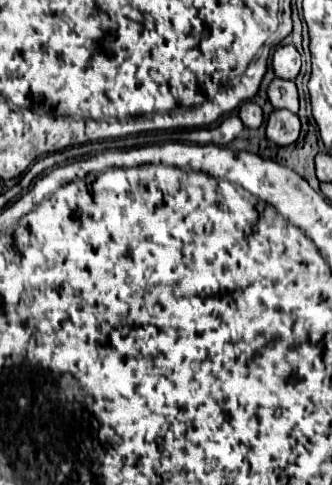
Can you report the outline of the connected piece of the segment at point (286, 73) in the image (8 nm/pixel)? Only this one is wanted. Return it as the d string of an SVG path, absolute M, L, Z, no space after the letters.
M280 45L272 55L274 75L280 79L296 79L300 73L300 53L294 45Z

